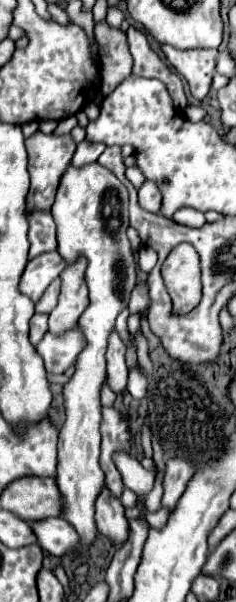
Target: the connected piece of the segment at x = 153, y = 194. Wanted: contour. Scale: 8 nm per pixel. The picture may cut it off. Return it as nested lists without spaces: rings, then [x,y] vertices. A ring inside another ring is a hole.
[[[145,181],[143,187],[139,189],[139,205],[149,213],[161,213],[161,203],[163,197],[159,187],[155,187],[155,183],[151,181]]]

